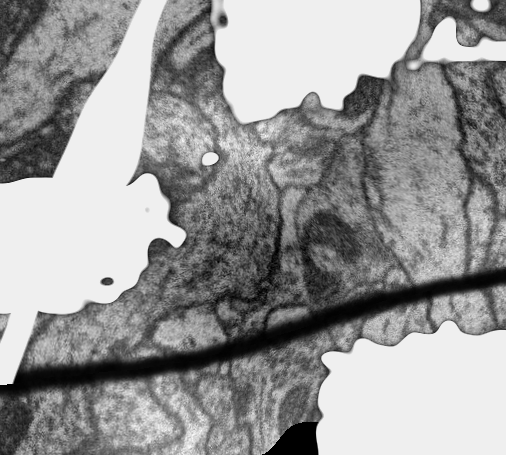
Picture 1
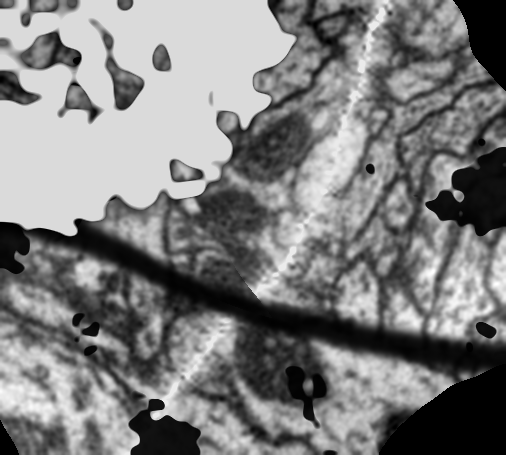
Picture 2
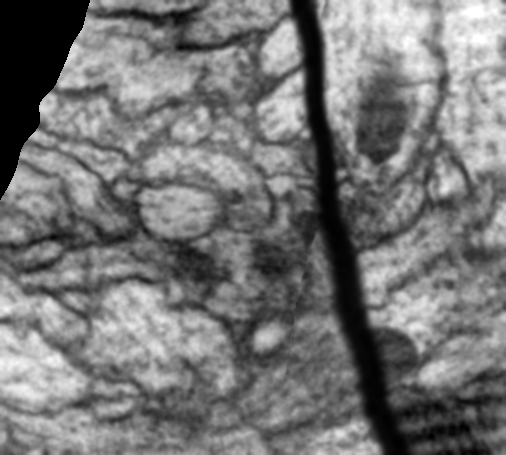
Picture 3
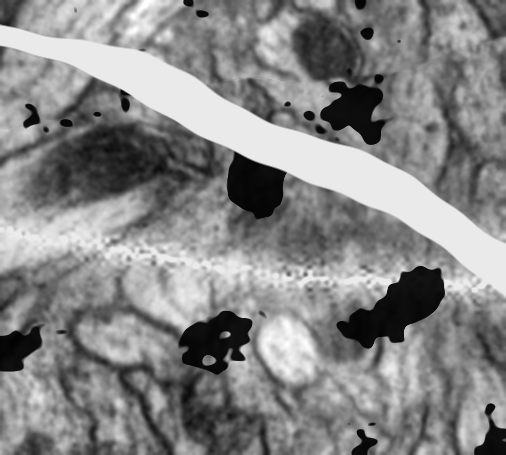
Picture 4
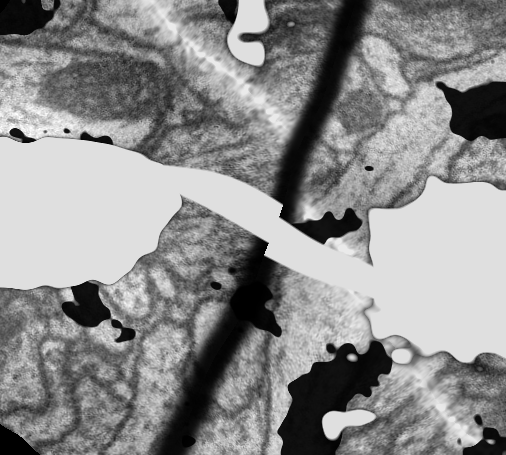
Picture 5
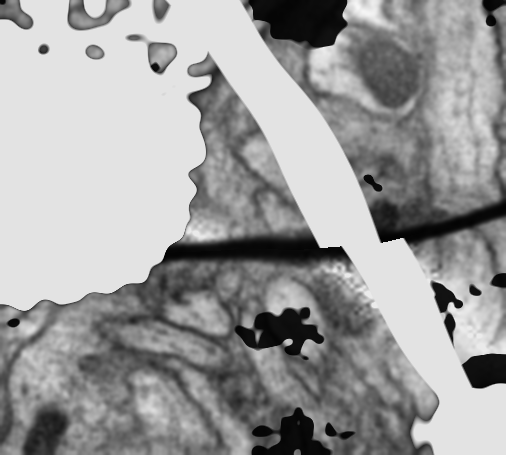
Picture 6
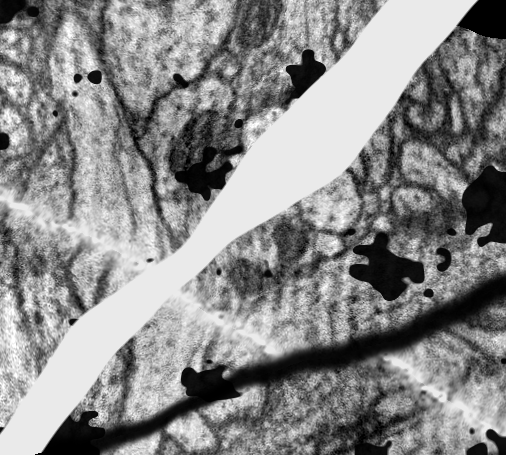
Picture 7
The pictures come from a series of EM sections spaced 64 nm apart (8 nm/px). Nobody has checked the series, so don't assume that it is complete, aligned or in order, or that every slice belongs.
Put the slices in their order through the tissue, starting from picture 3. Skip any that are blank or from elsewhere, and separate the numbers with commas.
3, 2, 4, 6, 1, 5, 7

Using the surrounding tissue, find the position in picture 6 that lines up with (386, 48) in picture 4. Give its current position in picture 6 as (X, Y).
(454, 62)

